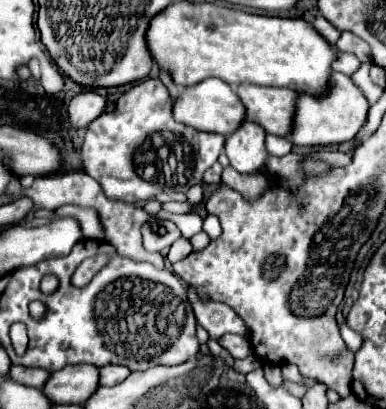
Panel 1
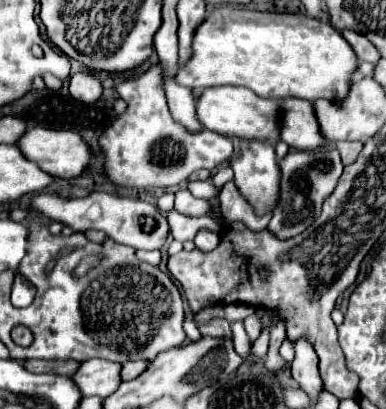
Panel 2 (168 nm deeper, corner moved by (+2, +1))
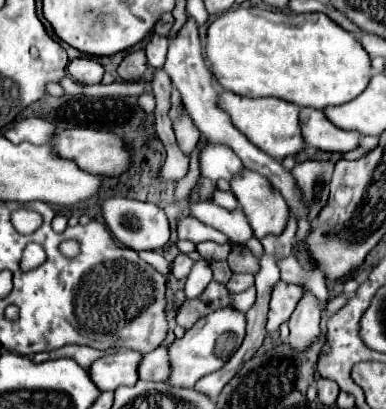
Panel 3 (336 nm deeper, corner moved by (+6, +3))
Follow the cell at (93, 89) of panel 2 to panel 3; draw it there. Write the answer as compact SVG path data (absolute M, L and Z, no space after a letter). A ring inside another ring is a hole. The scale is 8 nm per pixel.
M78 57L78 59L70 61L68 73L70 73L70 77L74 81L84 83L84 85L90 85L90 83L100 83L100 79L104 75L104 69L92 57Z

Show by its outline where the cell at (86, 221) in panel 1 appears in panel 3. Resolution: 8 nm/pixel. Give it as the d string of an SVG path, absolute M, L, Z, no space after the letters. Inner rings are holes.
M112 197L106 199L102 203L102 215L104 215L104 223L106 227L112 231L112 235L126 247L134 249L134 251L142 251L142 249L162 249L168 239L170 239L170 225L168 225L168 217L166 213L152 205L152 203L142 203L142 201L134 201L134 199L122 199L122 197Z

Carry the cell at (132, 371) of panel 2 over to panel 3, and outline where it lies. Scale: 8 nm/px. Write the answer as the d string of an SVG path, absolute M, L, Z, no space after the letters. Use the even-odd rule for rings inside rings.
M158 347L150 353L144 355L142 367L138 369L140 379L146 381L166 381L170 379L170 359L168 359L168 349Z

